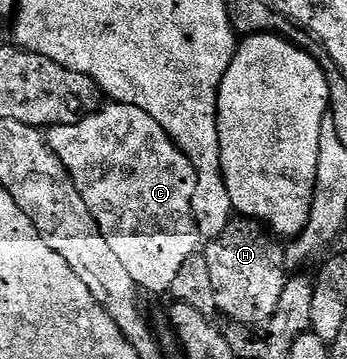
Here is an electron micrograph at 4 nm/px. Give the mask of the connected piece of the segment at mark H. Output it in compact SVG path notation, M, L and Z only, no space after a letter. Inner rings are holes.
M239 216L230 222L219 238L210 239L202 253L205 260L209 260L213 296L217 296L217 308L222 317L231 318L227 320L240 326L252 328L262 327L264 322L271 319L273 312L277 312L281 292L285 292L285 284L289 277L289 271L287 271L289 258L285 253L284 243L277 240L276 235L268 232L260 223Z

